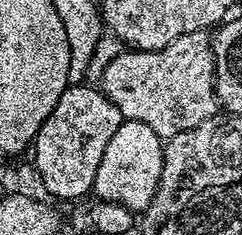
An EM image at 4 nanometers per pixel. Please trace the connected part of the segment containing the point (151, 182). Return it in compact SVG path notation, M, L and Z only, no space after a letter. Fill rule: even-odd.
M125 120L114 132L110 144L106 144L106 152L102 156L102 164L98 164L98 176L94 176L91 193L102 202L117 202L134 212L143 212L156 195L158 180L162 176L164 163L164 142L146 124Z

